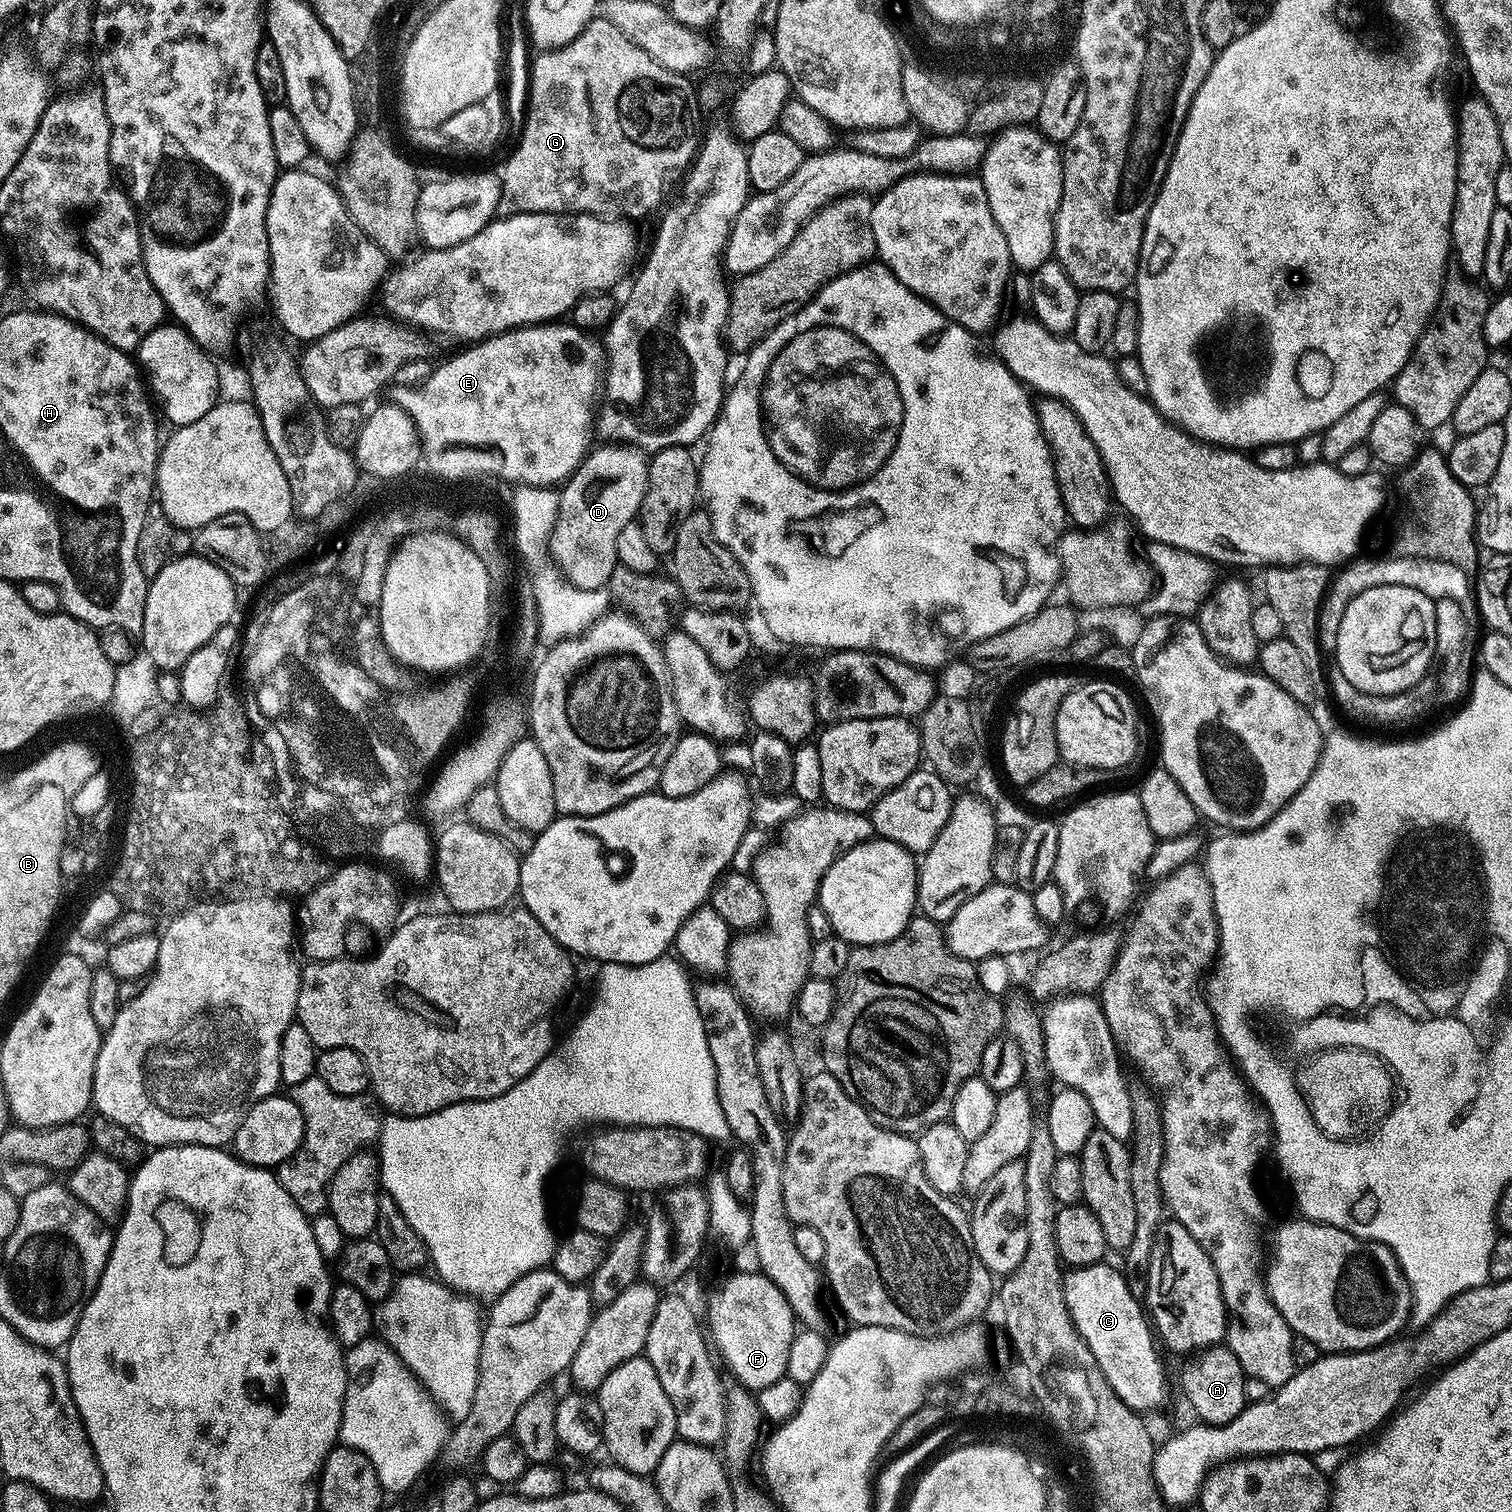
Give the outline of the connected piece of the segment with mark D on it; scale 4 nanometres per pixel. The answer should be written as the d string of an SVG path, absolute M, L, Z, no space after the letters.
M604 442L604 445L593 447L585 456L582 463L578 465L576 471L568 477L566 483L559 489L560 494L560 513L556 520L556 529L552 532L552 555L556 562L560 564L563 569L566 569L566 574L572 583L577 584L580 588L602 588L605 587L610 578L610 574L618 567L616 559L616 543L618 542L618 534L622 534L622 530L626 530L628 524L633 523L640 515L640 507L644 501L646 494L646 486L648 485L648 461L649 457L646 455L643 448L629 442Z

